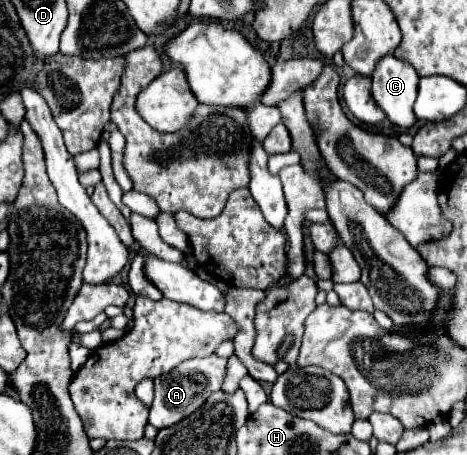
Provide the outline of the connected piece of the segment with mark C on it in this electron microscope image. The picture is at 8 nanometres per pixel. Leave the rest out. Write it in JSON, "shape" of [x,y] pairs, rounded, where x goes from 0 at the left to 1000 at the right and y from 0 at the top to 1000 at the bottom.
{"shape":[[[835,119],[809,136],[797,180],[797,211],[827,246],[831,264],[857,281],[882,281],[895,268],[882,242],[899,180],[891,154],[882,154],[874,136],[857,136]]]}

